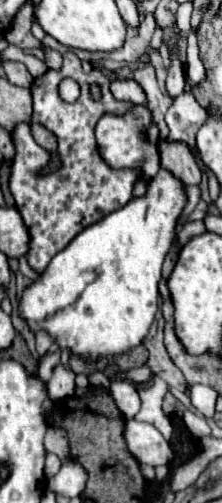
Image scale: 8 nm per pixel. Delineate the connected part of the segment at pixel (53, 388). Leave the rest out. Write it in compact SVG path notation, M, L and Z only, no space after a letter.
M62 364L54 370L52 380L48 382L48 392L52 400L62 400L74 394L74 372L66 370Z

